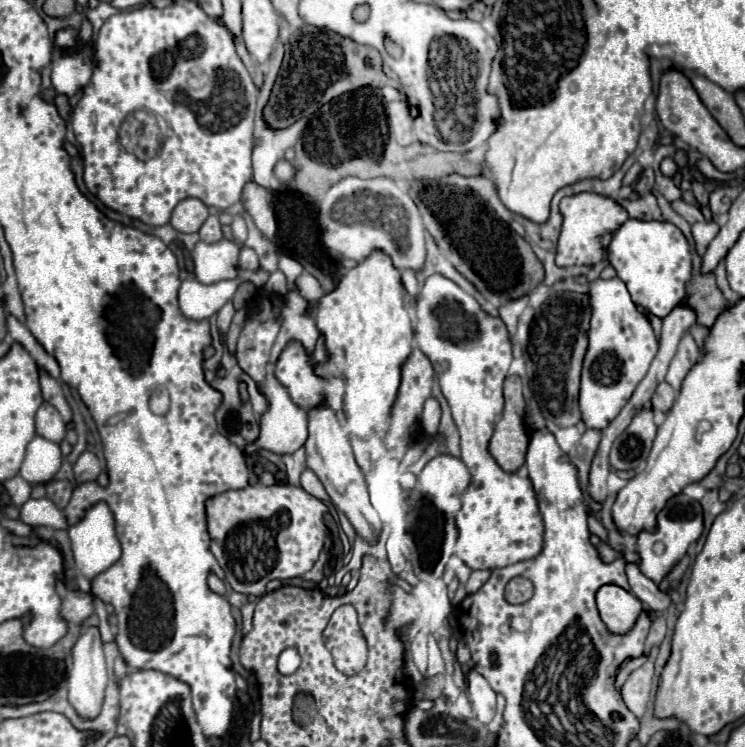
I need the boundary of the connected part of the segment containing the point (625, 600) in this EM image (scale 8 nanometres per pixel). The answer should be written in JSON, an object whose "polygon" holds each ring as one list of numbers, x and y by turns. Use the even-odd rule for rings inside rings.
{"polygon":[[604,584,596,592,596,608,612,634,628,634,644,612,642,600,616,584]]}

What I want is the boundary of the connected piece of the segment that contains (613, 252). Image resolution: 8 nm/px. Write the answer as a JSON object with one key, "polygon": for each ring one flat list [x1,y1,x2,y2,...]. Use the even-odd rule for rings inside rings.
{"polygon":[[626,220,608,246,608,260,626,282,632,300,650,314,664,318,686,296,684,284,690,278,692,258,684,234,674,224]]}

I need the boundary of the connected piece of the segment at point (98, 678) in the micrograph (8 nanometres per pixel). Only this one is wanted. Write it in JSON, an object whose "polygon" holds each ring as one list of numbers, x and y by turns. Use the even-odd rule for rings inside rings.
{"polygon":[[90,626,86,632,80,634,72,648,72,664,68,671,66,682,68,687,68,702,76,708,76,712,84,718,94,718,100,708,102,708,102,698,104,698,104,688,108,682,106,674,106,662,104,662,104,652,102,652,102,640,100,640,100,630,96,626]]}

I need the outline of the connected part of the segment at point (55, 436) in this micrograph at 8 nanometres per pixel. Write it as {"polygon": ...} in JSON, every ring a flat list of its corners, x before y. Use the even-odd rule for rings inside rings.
{"polygon":[[44,402,36,412,36,434,56,444,60,444,66,436,66,424,62,416,48,402]]}

